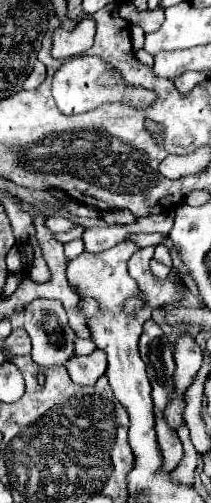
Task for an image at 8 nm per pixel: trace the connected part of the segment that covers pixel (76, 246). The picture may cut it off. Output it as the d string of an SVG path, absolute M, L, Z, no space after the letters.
M74 239L74 241L70 241L70 243L64 243L64 253L66 253L68 259L78 257L82 251L84 251L84 243L82 243L82 239Z

